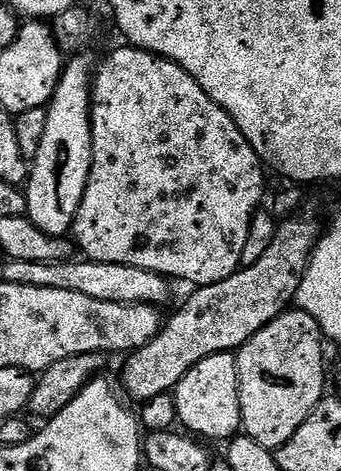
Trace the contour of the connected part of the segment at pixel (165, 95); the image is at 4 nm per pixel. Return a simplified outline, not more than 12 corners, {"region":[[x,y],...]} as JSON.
{"region":[[184,68],[92,78],[72,238],[195,287],[241,267],[264,163]]}

